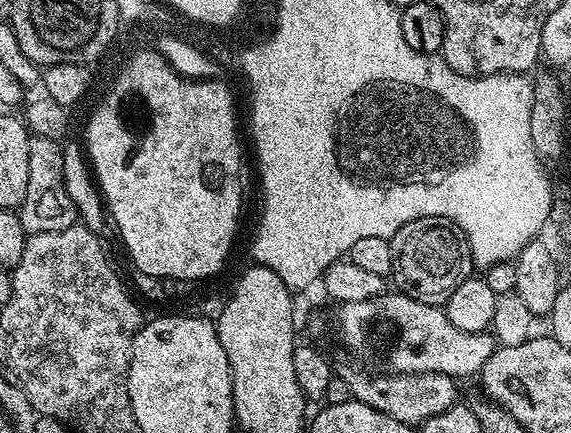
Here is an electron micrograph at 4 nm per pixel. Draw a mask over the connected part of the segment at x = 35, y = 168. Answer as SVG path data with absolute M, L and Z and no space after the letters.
M33 135L27 149L27 197L23 197L19 214L26 236L39 233L55 233L78 222L75 202L64 185L64 153L62 144L55 139Z

